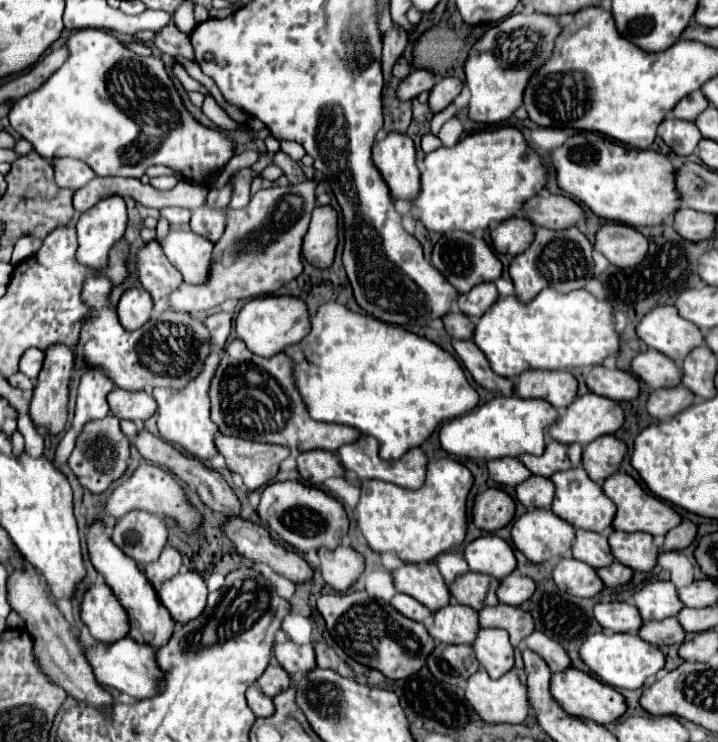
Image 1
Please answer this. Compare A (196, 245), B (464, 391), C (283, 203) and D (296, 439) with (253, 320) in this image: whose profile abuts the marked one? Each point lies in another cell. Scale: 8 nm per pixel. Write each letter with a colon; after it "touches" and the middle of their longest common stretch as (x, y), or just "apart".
A: apart
B: touches (303, 338)
C: touches (262, 296)
D: touches (253, 352)

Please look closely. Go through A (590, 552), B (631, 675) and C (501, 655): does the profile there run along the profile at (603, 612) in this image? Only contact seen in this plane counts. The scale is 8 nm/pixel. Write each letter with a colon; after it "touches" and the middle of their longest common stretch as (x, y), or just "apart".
A: apart
B: touches (619, 632)
C: apart

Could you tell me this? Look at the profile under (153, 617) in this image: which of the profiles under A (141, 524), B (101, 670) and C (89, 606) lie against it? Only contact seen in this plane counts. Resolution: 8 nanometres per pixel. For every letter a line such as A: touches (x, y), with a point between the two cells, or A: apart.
A: touches (125, 553)
B: touches (141, 642)
C: touches (119, 603)

